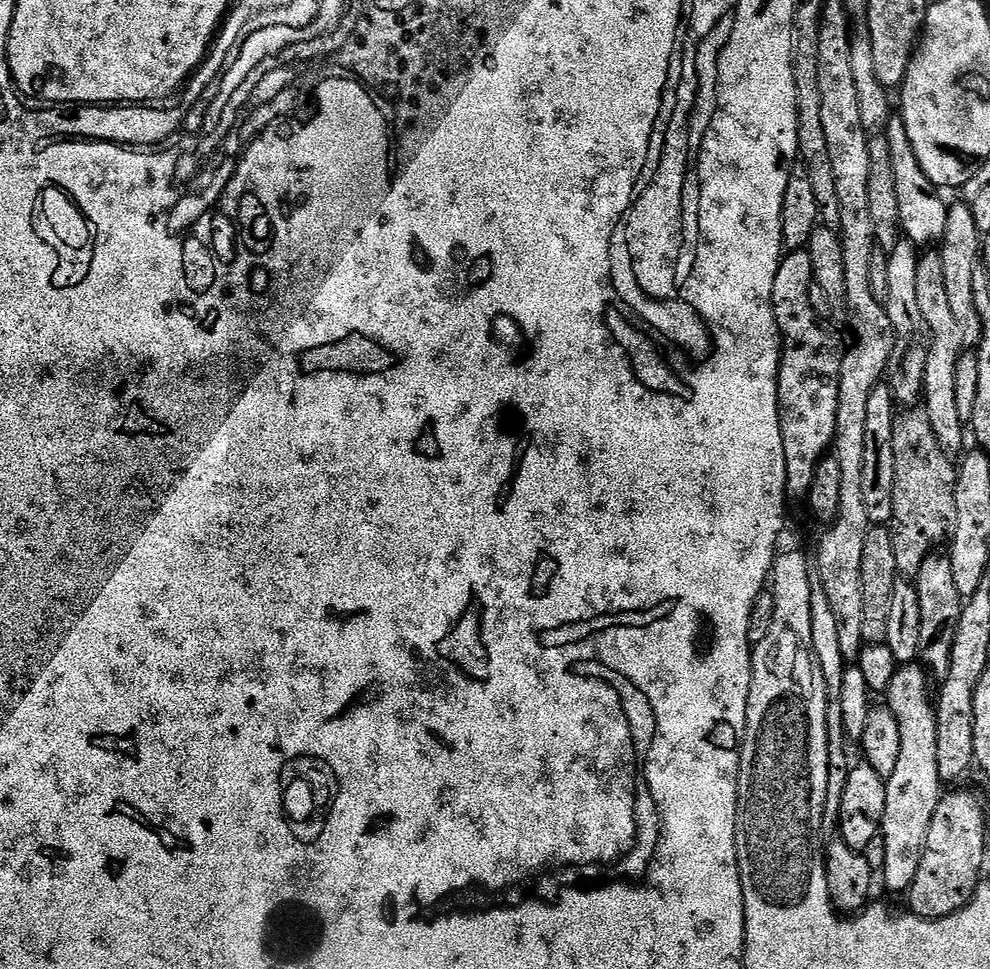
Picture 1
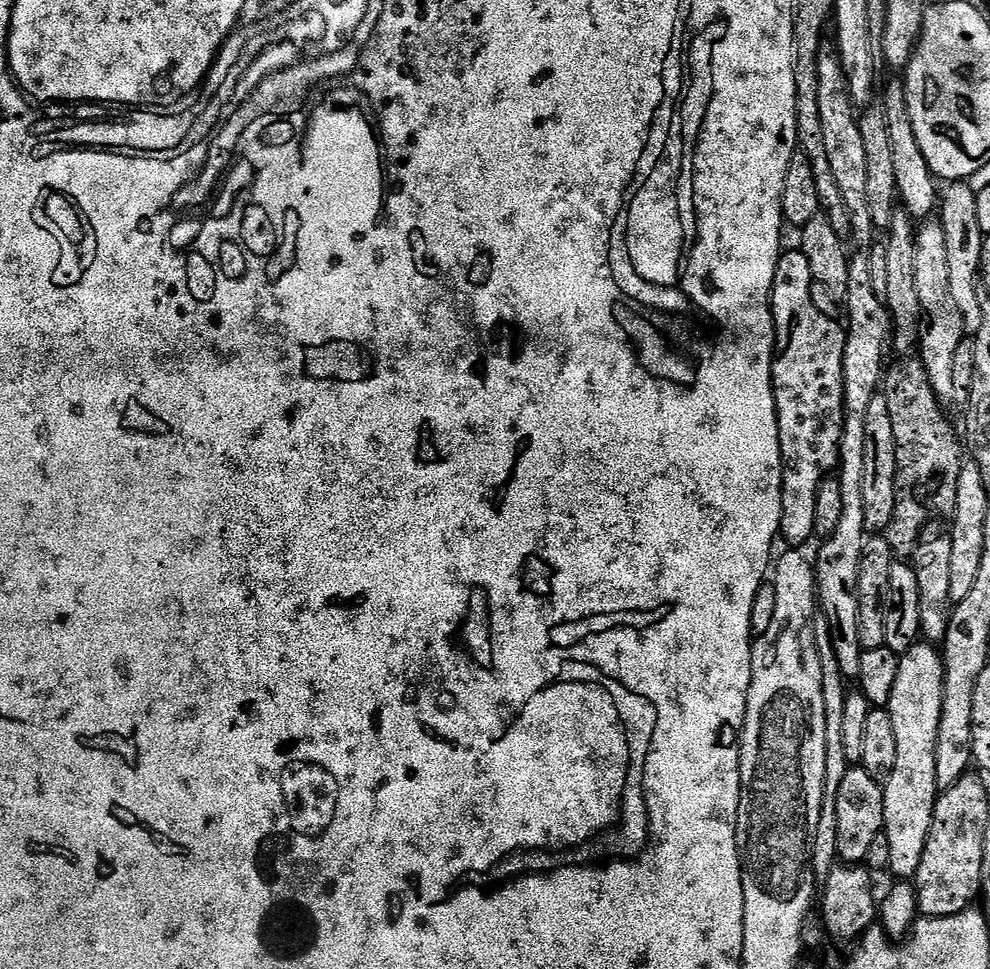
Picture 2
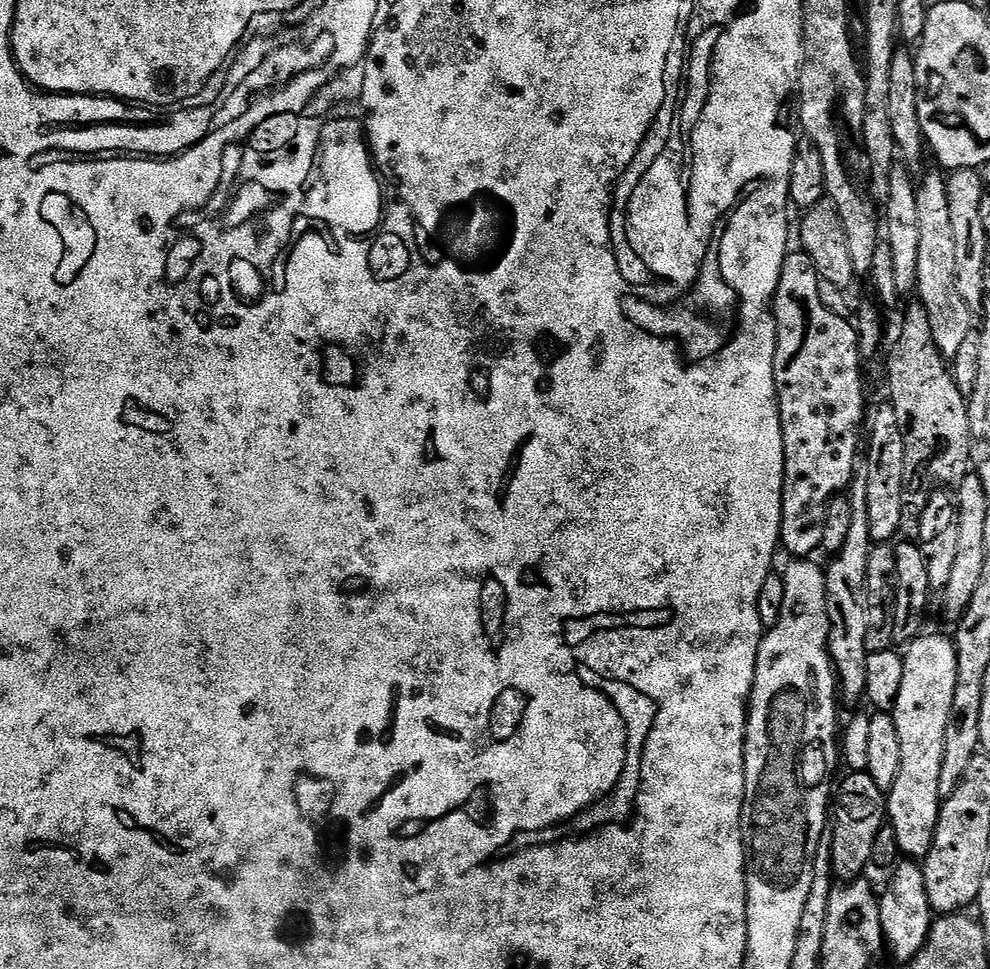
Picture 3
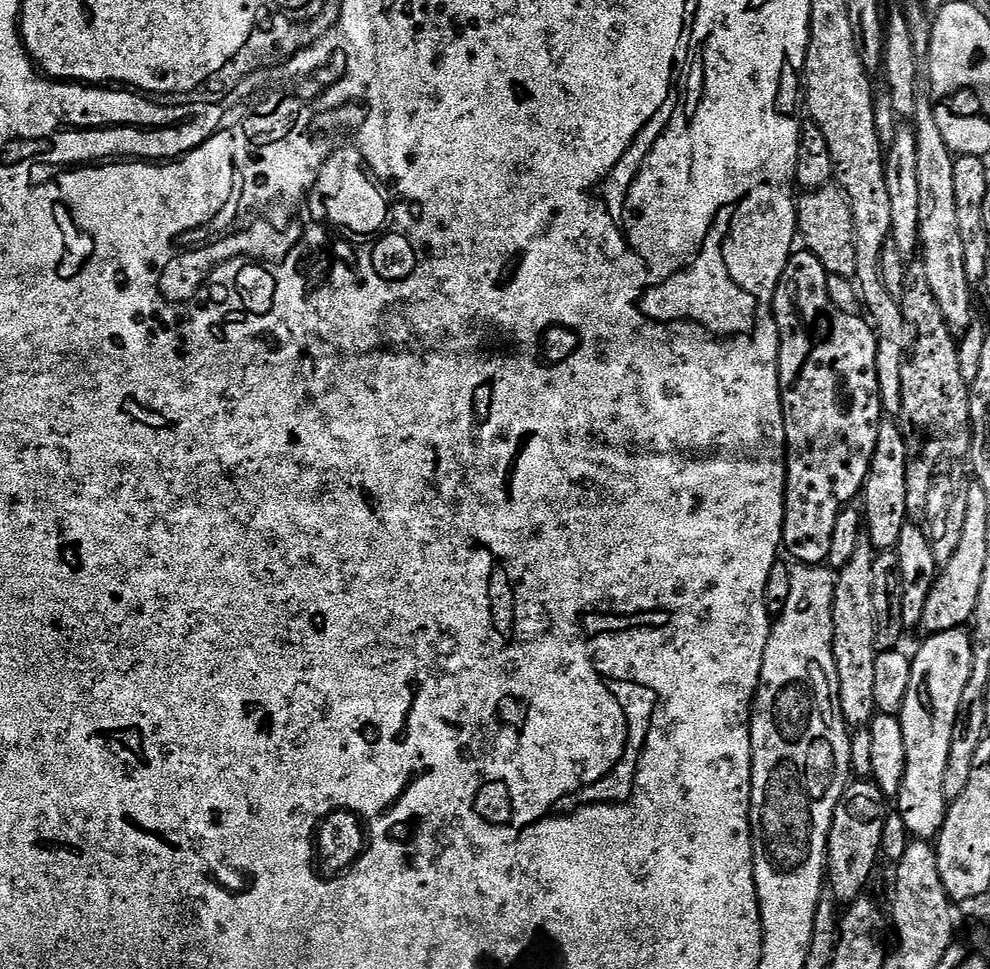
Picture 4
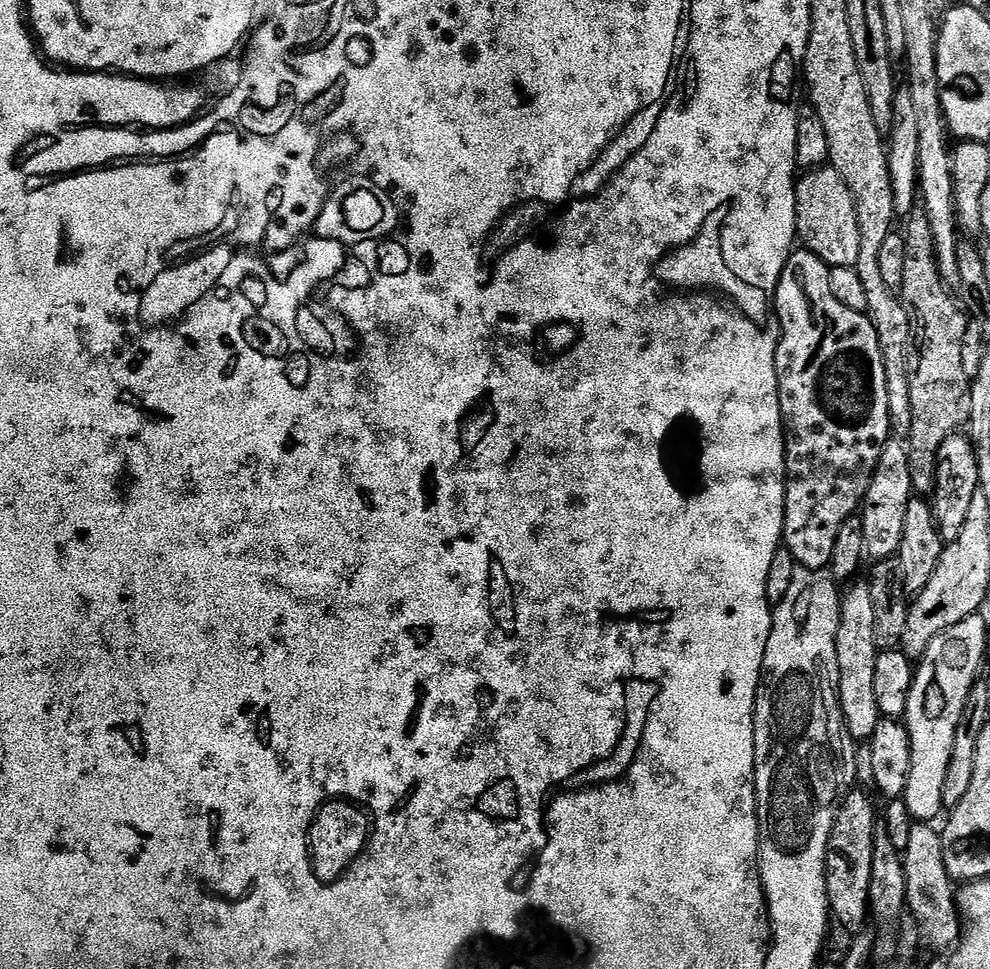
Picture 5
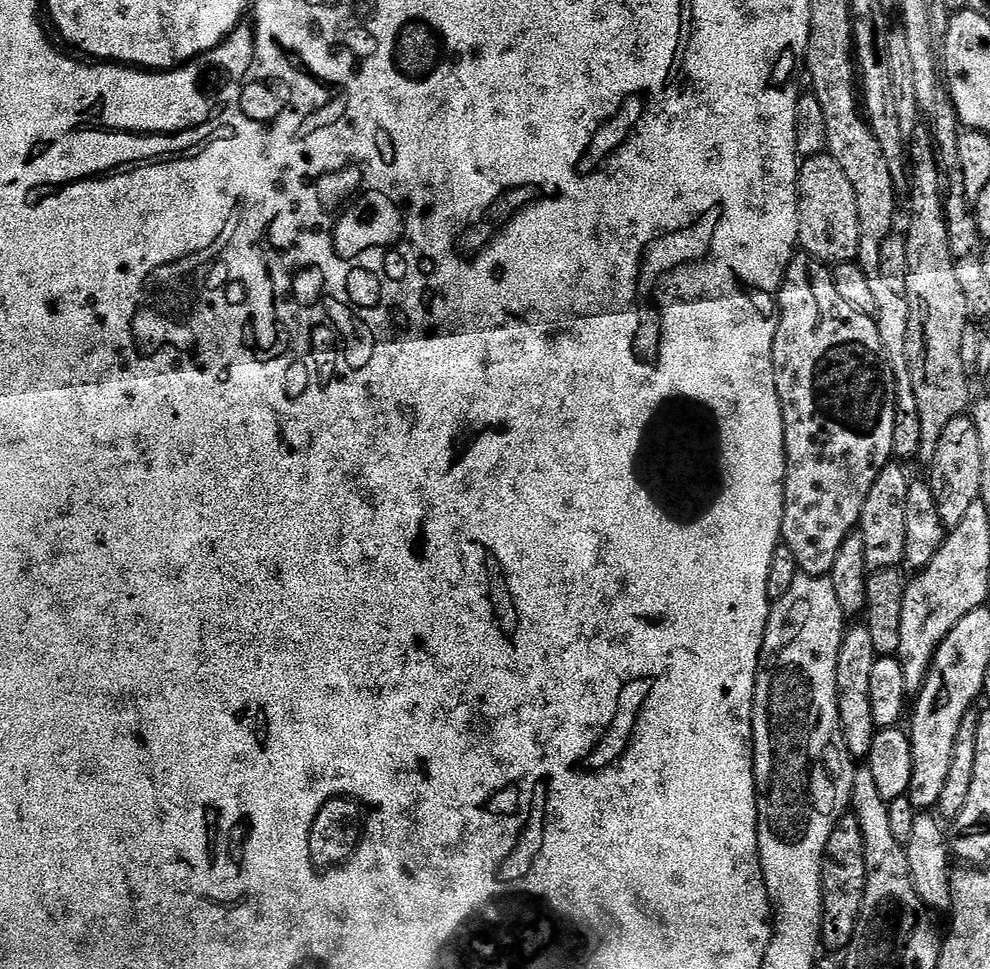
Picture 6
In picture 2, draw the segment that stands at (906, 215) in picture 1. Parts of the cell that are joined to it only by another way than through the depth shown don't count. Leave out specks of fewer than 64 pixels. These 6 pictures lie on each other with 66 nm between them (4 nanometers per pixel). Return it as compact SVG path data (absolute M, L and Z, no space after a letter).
M899 79L890 81L885 92L883 89L882 103L890 126L890 144L894 149L894 178L899 203L903 211L913 218L931 217L938 208L938 184L926 162L926 154L922 154L922 146L918 146L918 138L914 135L914 122L910 122L906 90Z

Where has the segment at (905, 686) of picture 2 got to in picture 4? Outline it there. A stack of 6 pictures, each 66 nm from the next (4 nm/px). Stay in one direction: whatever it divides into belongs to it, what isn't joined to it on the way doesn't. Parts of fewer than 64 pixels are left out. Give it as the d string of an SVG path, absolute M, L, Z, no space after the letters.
M963 627L938 632L927 639L911 657L910 686L906 686L906 698L898 713L902 742L906 742L906 770L900 793L894 797L905 830L913 832L920 842L935 841L944 825L944 775L948 772L948 759L954 756L952 731L958 728L960 705L973 683L974 669L973 639Z

